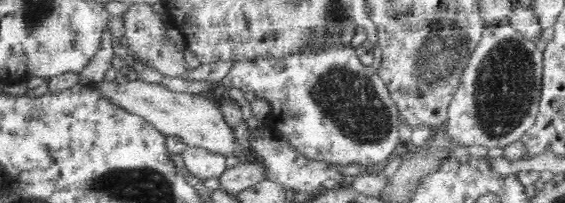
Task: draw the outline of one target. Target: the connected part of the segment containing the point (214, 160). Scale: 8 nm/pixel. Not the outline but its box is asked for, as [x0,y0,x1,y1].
[180,146,226,182]

